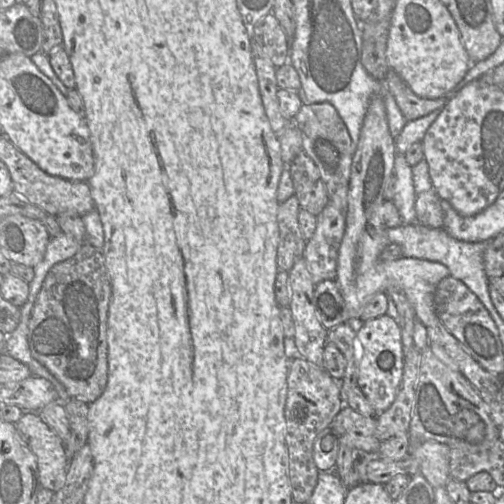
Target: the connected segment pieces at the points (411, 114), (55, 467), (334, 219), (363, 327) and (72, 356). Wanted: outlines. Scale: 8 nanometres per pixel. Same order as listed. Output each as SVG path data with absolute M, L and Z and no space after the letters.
M389 69L384 82L406 120L412 121L431 112L442 109L451 95L436 99L424 99L417 96L392 69Z
M23 411L15 426L36 456L40 485L52 492L61 489L70 461L61 438L35 411Z
M328 202L317 216L317 226L313 236L306 242L303 258L315 285L324 280L335 280L337 275L338 253L345 232L346 212Z
M384 314L358 323L356 337L359 353L357 386L377 415L391 406L402 379L404 359L401 329L396 320Z
M83 243L71 258L51 267L28 322L31 355L65 387L70 397L87 404L103 393L108 381L108 310L112 285L101 249Z

